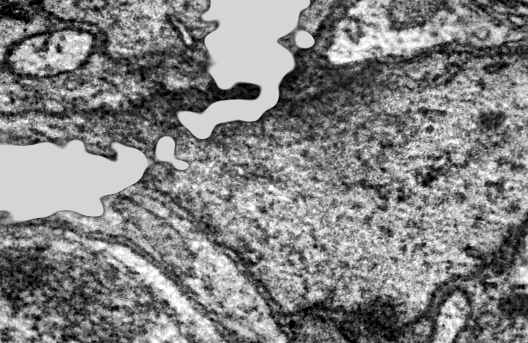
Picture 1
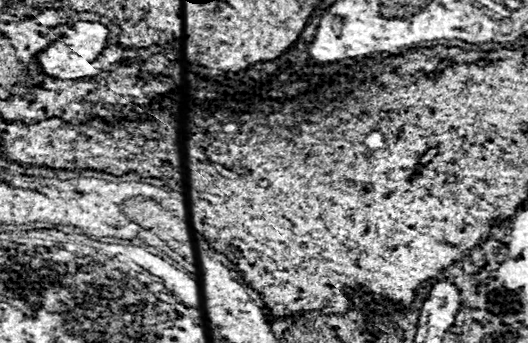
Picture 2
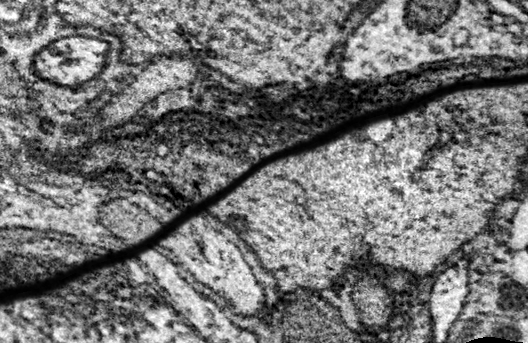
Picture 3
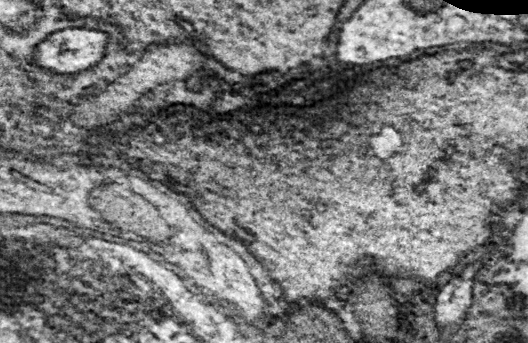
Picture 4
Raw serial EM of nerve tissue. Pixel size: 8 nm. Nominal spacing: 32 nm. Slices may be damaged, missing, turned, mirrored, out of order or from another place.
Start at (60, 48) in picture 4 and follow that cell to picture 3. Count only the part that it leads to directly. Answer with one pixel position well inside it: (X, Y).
(71, 62)

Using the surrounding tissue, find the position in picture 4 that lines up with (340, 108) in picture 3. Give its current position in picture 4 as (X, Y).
(333, 89)

